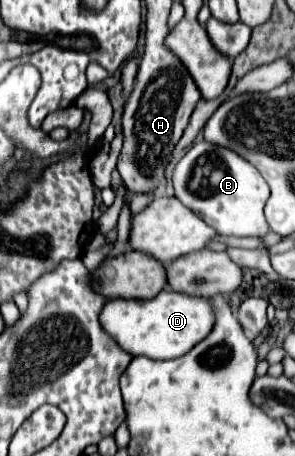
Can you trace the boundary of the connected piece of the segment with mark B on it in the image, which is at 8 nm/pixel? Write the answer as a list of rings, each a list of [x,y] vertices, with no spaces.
[[[209,142],[193,144],[179,160],[173,172],[175,196],[191,208],[205,224],[223,236],[265,236],[269,226],[263,216],[263,206],[269,198],[269,186],[259,170],[229,148]]]

